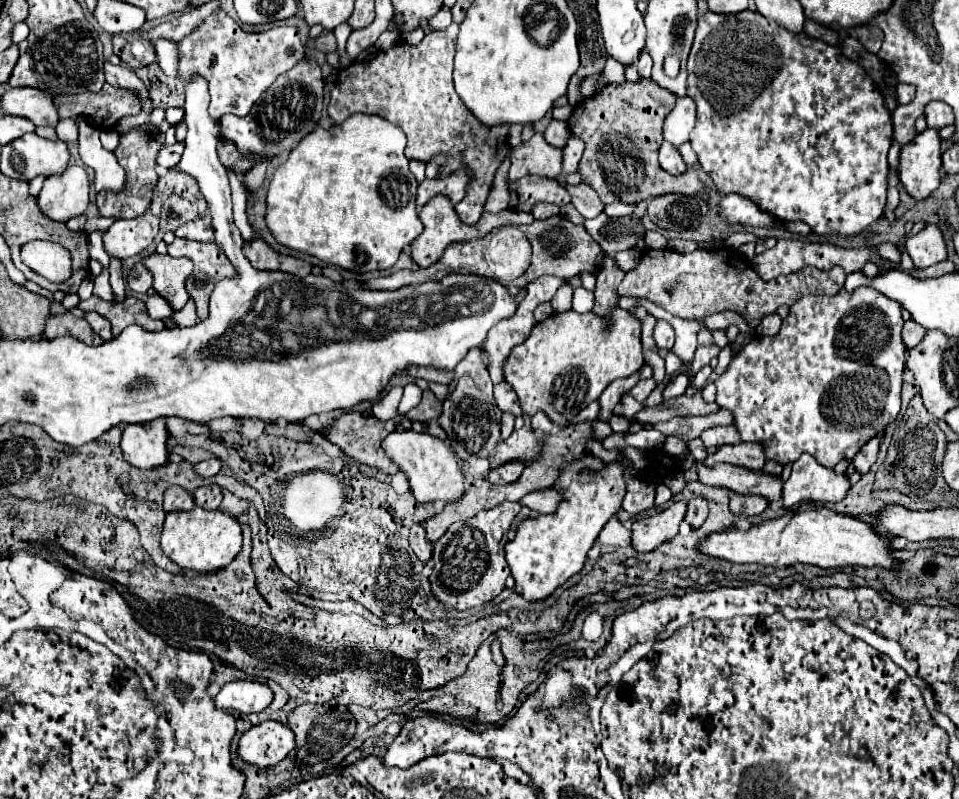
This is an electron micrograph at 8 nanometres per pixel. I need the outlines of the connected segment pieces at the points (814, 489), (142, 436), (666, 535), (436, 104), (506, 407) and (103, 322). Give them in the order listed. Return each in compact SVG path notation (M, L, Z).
M805 453L793 463L791 477L783 485L783 507L791 509L803 501L837 503L845 499L849 489L851 483L845 473L837 473Z
M157 417L149 423L125 425L121 439L125 461L145 469L167 463L167 437L165 417Z
M675 501L667 509L651 515L637 519L631 527L631 543L637 551L647 553L659 547L663 541L675 537L679 533L679 523L683 521L687 513L687 501Z
M451 23L443 31L425 35L417 47L399 41L391 51L379 51L377 57L367 65L353 63L347 69L341 69L337 75L337 85L331 91L327 111L337 125L353 113L375 113L391 121L407 135L407 159L419 159L427 163L439 151L451 155L441 175L467 165L473 173L473 181L467 187L467 195L457 203L457 213L463 223L473 225L483 213L483 205L489 195L489 183L493 181L493 171L497 171L501 155L505 155L509 149L505 141L509 125L483 125L457 95L453 87L453 57L457 35L459 25Z
M503 381L501 385L495 385L495 399L497 399L497 407L501 407L501 411L511 411L517 417L521 415L519 397L507 381Z
M87 313L85 319L87 319L89 325L93 327L93 331L97 331L97 333L103 337L103 341L109 341L109 339L113 337L113 333L111 333L111 323L109 323L105 317L101 317L99 313Z

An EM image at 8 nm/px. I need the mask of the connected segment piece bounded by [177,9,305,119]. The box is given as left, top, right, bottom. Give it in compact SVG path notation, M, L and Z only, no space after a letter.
M221 9L215 13L215 17L205 19L197 31L187 35L179 43L179 51L181 63L177 75L187 81L191 73L197 71L209 81L209 115L213 119L221 119L227 113L247 115L253 103L277 79L277 75L289 71L305 55L297 27L275 27L263 33L247 33Z

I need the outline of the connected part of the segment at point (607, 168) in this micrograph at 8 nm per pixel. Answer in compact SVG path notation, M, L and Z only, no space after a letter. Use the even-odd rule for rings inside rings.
M653 79L625 81L623 85L607 85L601 93L581 101L569 127L585 141L585 153L579 161L581 181L591 185L603 203L623 201L639 203L665 193L683 193L703 197L703 183L693 169L683 175L667 175L657 163L657 151L663 141L663 121L671 113L677 95L657 87Z

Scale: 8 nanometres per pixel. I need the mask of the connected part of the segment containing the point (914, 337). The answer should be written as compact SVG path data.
M913 319L903 325L903 339L905 339L905 345L907 345L909 349L915 347L915 345L925 337L925 333L927 333L927 329L921 327L919 323L915 323Z

